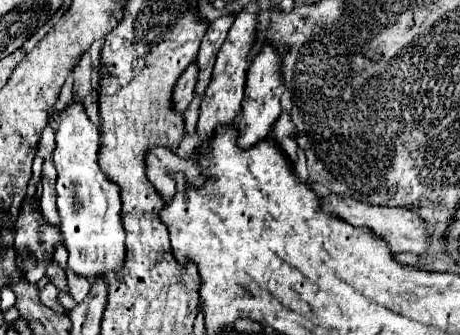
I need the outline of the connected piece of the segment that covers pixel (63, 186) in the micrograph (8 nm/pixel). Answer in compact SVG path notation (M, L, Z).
M71 103L61 113L51 115L59 123L53 163L57 167L57 209L61 231L69 253L67 265L81 277L97 277L107 271L119 271L125 257L125 231L121 225L119 189L97 165L99 131L89 121L81 103Z

